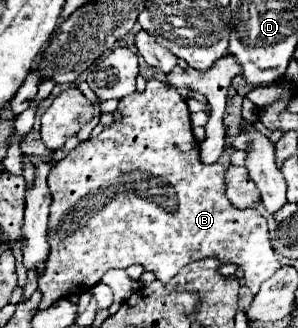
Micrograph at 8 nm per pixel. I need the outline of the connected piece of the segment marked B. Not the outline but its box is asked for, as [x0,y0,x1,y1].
[38,77,282,309]

